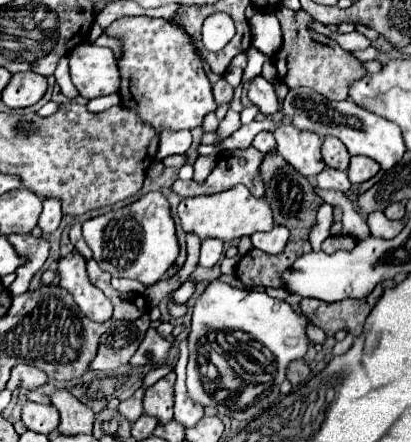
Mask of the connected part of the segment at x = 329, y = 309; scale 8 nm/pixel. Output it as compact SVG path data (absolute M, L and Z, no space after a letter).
M395 281L379 283L367 297L363 299L345 299L339 303L323 303L317 299L301 299L301 315L311 319L317 327L321 327L327 335L335 335L337 331L345 329L351 331L355 337L363 331L363 323L371 313L373 305L381 297L387 287L395 287Z

